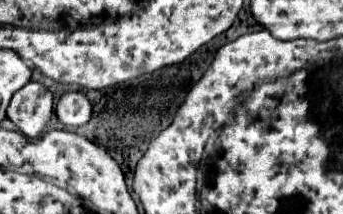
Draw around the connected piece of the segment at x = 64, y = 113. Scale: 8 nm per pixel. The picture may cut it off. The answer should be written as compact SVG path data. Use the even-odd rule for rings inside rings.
M71 91L59 99L55 113L63 125L81 127L91 119L91 103L83 93Z

